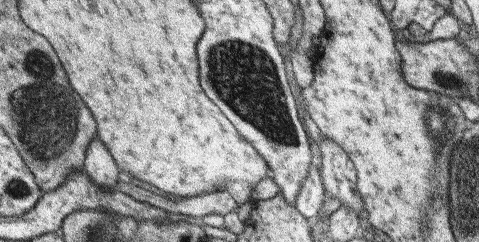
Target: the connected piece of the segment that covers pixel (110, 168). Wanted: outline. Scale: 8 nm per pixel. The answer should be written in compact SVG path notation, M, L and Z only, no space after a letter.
M93 139L93 143L89 143L82 169L89 176L88 180L106 190L113 189L122 177L112 155L105 149L105 145L99 139Z

